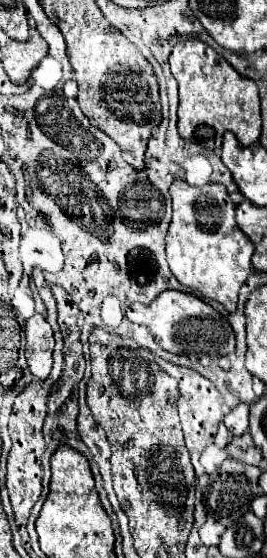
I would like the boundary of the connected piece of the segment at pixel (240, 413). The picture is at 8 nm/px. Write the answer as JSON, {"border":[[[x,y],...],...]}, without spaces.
{"border":[[[245,403],[237,405],[235,409],[231,409],[229,415],[225,415],[223,423],[225,423],[229,435],[243,435],[247,431],[247,425],[249,425],[247,415],[249,415],[249,405],[245,405]]]}

